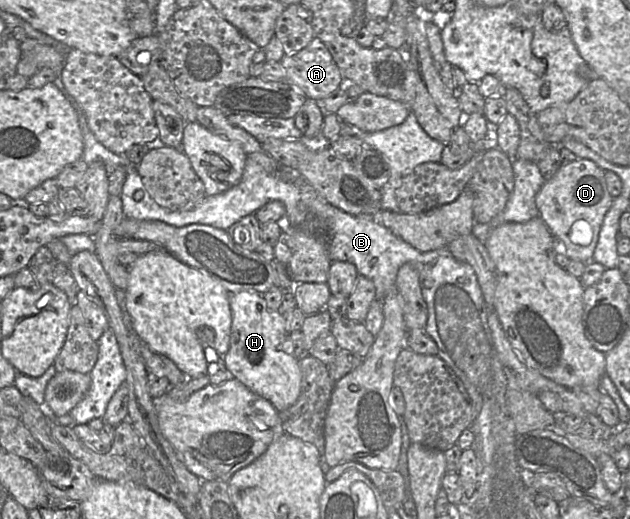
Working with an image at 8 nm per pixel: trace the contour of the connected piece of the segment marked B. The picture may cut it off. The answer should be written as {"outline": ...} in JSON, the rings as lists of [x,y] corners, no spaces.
{"outline":[[[71,95],[68,100],[76,110],[84,138],[84,150],[81,159],[88,165],[95,161],[103,162],[109,174],[117,167],[126,168],[127,175],[120,196],[123,214],[127,218],[140,221],[162,221],[175,227],[204,224],[227,230],[241,218],[254,214],[263,205],[278,200],[286,208],[284,225],[300,229],[316,238],[326,238],[331,261],[350,262],[356,266],[358,274],[365,277],[367,277],[365,270],[369,268],[370,263],[381,264],[386,256],[399,256],[401,254],[400,249],[396,248],[395,245],[407,243],[377,222],[374,216],[354,216],[331,205],[310,183],[305,182],[303,187],[297,187],[293,183],[280,179],[275,175],[275,172],[281,164],[265,151],[248,154],[242,178],[231,189],[217,195],[206,196],[194,208],[187,211],[171,211],[161,207],[146,191],[137,172],[137,165],[132,165],[125,155],[118,155],[101,144],[90,130],[85,112],[78,102]]]}

